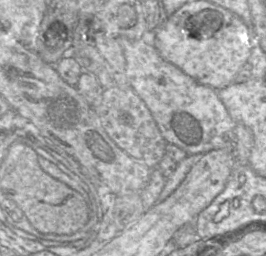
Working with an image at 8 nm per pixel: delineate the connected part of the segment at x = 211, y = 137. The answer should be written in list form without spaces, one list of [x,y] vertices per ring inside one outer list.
[[[147,32],[140,40],[115,38],[121,45],[126,59],[126,76],[131,88],[144,101],[167,143],[178,146],[188,155],[203,155],[217,149],[231,151],[231,133],[237,124],[220,100],[217,90],[198,83],[177,66],[163,59],[151,42],[155,32]]]

